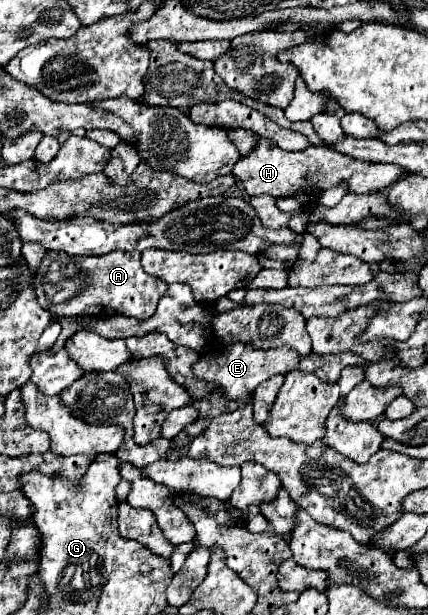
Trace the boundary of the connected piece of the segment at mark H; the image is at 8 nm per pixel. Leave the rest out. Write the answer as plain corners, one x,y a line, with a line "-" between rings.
259,138
251,154
241,156
235,162
233,174
237,176
239,182
243,182
245,192
249,196
269,194
273,198
289,198
305,188
327,190
341,182
349,182
349,190
357,194
385,190
397,182
397,178
401,176
401,168
395,164
373,164
373,162
355,160
327,146
321,146
321,148
307,146
301,152
289,152
289,150
281,150
277,144
269,142
267,138

